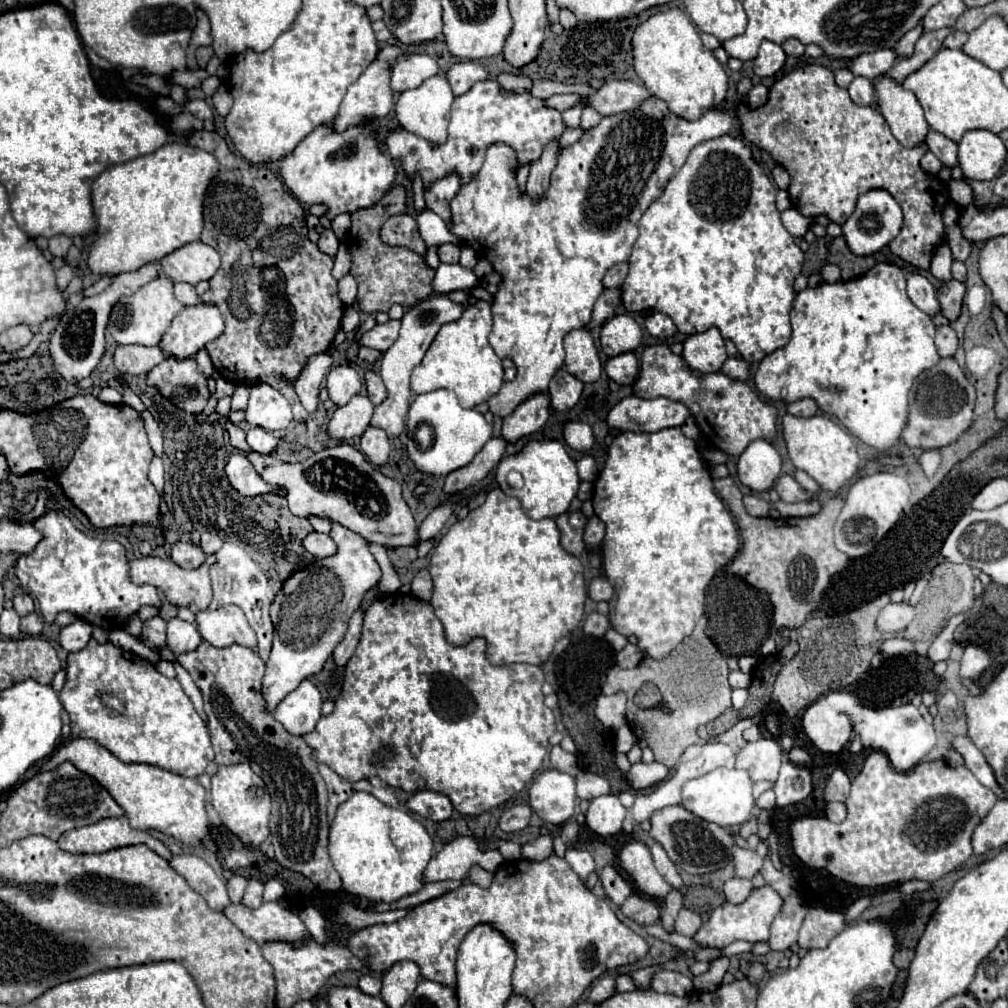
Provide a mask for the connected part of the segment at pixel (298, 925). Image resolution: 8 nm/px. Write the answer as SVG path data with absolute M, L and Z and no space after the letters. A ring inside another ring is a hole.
M264 902L256 910L246 908L244 904L228 904L222 912L236 928L258 944L268 940L286 940L298 944L304 936L308 936L300 916L280 908L278 902Z

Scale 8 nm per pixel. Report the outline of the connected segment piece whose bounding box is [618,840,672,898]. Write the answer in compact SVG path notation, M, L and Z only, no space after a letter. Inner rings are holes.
M632 840L618 854L620 866L632 876L638 890L652 898L664 898L672 886L658 874L652 862L652 854L644 842Z

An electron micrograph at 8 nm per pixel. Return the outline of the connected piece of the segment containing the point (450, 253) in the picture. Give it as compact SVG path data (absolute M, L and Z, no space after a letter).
M456 244L438 246L438 258L440 258L440 262L446 262L446 264L458 264L460 246L456 246Z

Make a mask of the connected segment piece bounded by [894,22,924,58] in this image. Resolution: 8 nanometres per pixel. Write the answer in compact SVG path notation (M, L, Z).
M922 22L914 28L914 30L910 30L910 32L906 32L900 40L898 40L898 46L894 46L894 52L898 54L898 58L910 58L910 54L914 54L914 44L916 44L916 40L920 38L920 34L922 34Z

